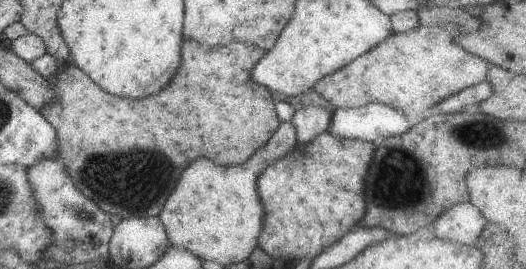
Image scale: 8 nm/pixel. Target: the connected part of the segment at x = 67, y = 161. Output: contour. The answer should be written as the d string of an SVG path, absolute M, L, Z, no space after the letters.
M185 40L181 46L181 66L173 80L159 94L147 96L145 100L111 96L70 62L66 70L57 71L50 79L54 97L39 112L53 125L58 138L57 159L63 162L81 194L107 214L117 214L121 218L157 217L175 180L193 160L209 158L223 166L243 164L277 130L280 120L274 109L276 94L260 84L253 84L250 77L251 67L264 54L262 48L251 43L231 42L227 46L209 48Z

